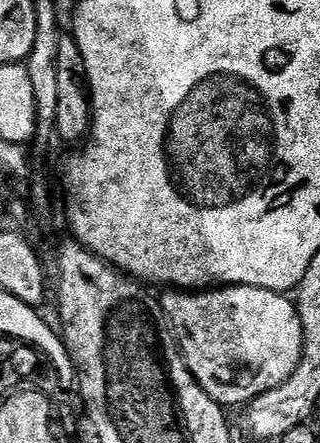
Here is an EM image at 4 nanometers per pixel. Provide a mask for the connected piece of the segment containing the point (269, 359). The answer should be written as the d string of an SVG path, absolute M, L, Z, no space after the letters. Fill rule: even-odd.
M235 286L208 290L165 290L160 293L173 337L185 364L207 395L222 407L245 406L267 390L277 389L289 380L302 358L302 320L297 305L288 295L255 286Z

